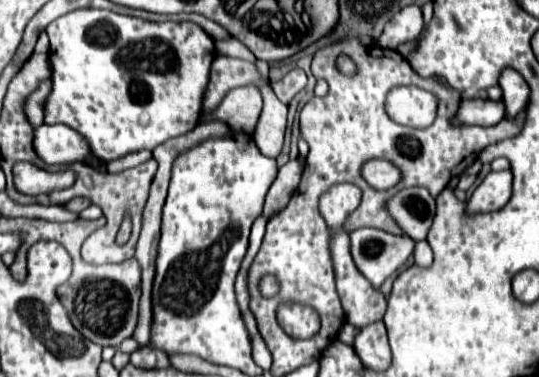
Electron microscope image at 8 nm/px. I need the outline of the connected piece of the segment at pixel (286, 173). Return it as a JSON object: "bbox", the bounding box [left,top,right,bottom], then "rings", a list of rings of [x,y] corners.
{"bbox":[263,160,303,218],"rings":[[[289,160],[285,166],[279,168],[279,174],[275,178],[275,182],[271,184],[267,198],[265,198],[265,208],[263,208],[263,216],[271,218],[273,214],[277,214],[279,210],[283,210],[283,206],[287,206],[291,194],[295,192],[299,178],[303,172],[303,164],[297,160]]]}

